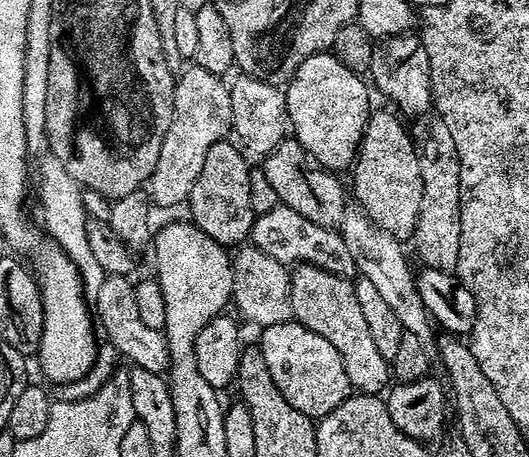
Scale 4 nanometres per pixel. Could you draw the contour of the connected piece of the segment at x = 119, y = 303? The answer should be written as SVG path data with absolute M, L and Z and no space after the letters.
M105 275L102 286L94 294L94 314L104 326L104 336L109 345L115 348L124 359L128 358L135 367L144 368L156 373L165 373L169 362L169 346L163 331L147 326L142 322L135 299L135 283L126 276Z

